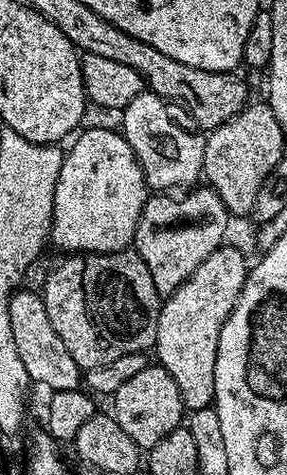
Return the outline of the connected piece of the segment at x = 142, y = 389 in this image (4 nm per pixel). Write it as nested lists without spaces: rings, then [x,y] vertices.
[[[148,365],[136,373],[130,381],[125,381],[121,389],[117,389],[113,396],[115,420],[125,429],[127,436],[141,449],[149,449],[179,427],[185,419],[183,398],[169,373],[161,366]]]

